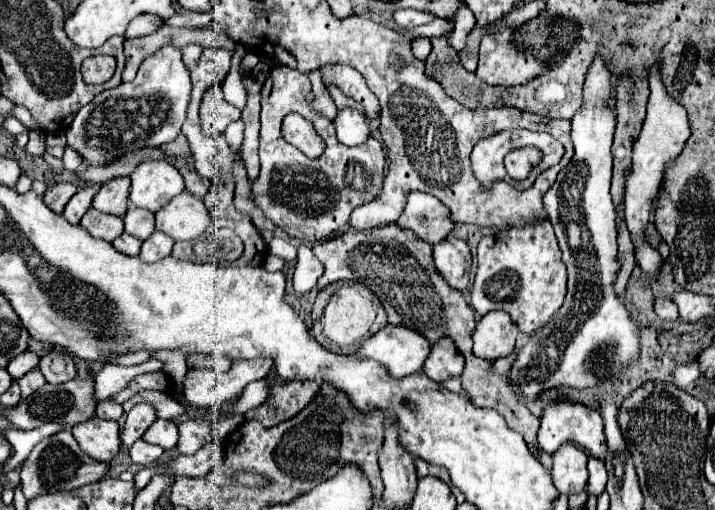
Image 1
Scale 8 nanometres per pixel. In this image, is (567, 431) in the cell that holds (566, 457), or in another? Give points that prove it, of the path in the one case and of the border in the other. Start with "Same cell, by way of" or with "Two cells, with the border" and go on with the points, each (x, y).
Two cells, with the border (552, 455), (562, 445), (569, 443), (583, 450), (586, 457), (588, 457)

